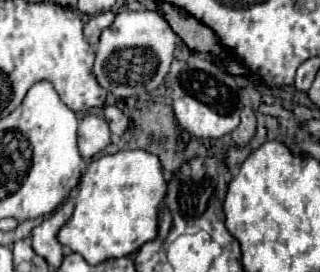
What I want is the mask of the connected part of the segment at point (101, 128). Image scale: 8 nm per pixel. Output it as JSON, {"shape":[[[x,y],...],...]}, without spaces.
{"shape":[[[87,114],[79,122],[79,152],[83,158],[99,154],[109,144],[109,126],[97,114]]]}

